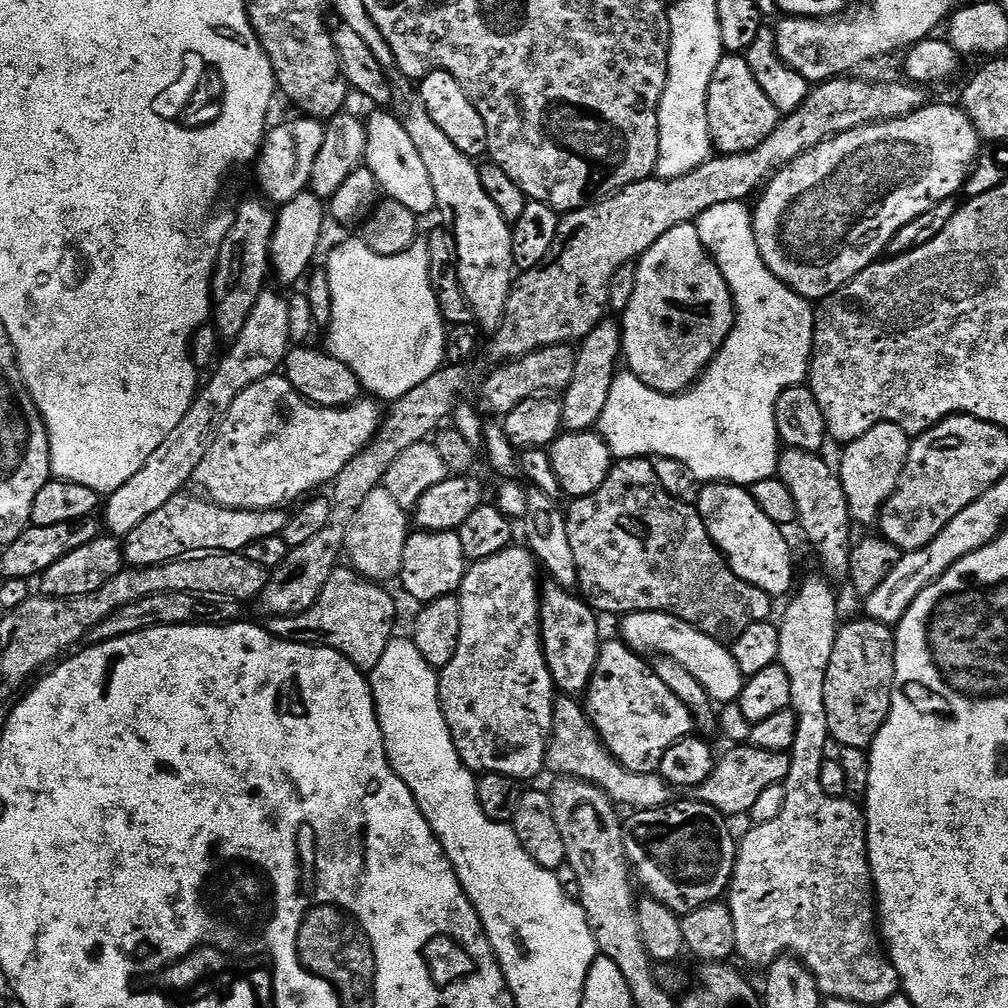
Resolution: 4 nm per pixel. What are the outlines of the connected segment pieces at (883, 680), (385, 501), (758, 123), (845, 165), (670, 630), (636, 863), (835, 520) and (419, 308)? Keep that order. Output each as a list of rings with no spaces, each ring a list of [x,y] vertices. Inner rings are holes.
[[[859,618],[836,633],[834,654],[826,666],[826,722],[828,734],[840,748],[871,749],[878,730],[888,720],[896,673],[896,634],[889,625]]]
[[[383,486],[366,494],[366,502],[356,507],[356,513],[346,530],[344,552],[346,560],[365,580],[373,582],[395,581],[402,570],[402,550],[410,535],[410,516]]]
[[[726,54],[718,62],[718,70],[714,70],[708,101],[706,102],[706,114],[709,118],[709,134],[712,147],[717,153],[725,156],[739,156],[741,152],[754,150],[763,140],[770,138],[772,131],[782,119],[782,113],[766,98],[762,86],[754,82],[754,70],[750,70],[747,59],[740,54]]]
[[[932,102],[925,103],[923,108],[920,108],[914,114],[910,114],[909,116],[903,116],[902,118],[898,118],[897,120],[881,120],[878,124],[863,124],[860,128],[855,128],[854,130],[850,130],[849,132],[843,132],[842,134],[838,134],[837,136],[831,136],[829,140],[824,140],[819,144],[818,147],[813,148],[811,152],[807,152],[806,154],[802,154],[798,159],[794,162],[790,162],[785,168],[781,168],[779,172],[776,173],[775,176],[772,177],[771,180],[768,181],[766,187],[759,193],[758,199],[755,201],[757,204],[754,204],[754,211],[752,214],[752,225],[754,226],[754,238],[758,242],[758,254],[762,254],[762,262],[766,262],[766,266],[768,269],[776,275],[781,282],[788,288],[792,288],[796,293],[805,300],[809,302],[819,302],[822,300],[828,299],[828,297],[832,296],[836,293],[836,291],[843,285],[849,284],[853,278],[858,275],[862,270],[866,270],[871,264],[877,263],[887,253],[888,251],[888,243],[892,241],[894,238],[894,234],[898,234],[898,230],[902,230],[902,226],[906,226],[906,222],[914,222],[914,218],[918,218],[918,214],[926,214],[926,210],[930,210],[935,204],[938,202],[942,202],[943,200],[953,199],[957,194],[963,189],[964,185],[968,180],[968,175],[973,169],[973,165],[977,161],[977,157],[980,156],[982,152],[982,139],[979,133],[976,132],[975,126],[972,124],[970,118],[964,112],[964,110],[957,106],[955,103],[952,104],[932,104]]]
[[[629,612],[619,624],[619,635],[633,652],[653,652],[653,657],[656,658],[674,658],[674,662],[686,666],[686,670],[690,670],[690,674],[694,674],[694,678],[702,682],[702,686],[708,691],[708,697],[717,705],[735,705],[739,701],[746,678],[742,670],[738,670],[738,662],[734,662],[732,649],[727,643],[710,638],[694,626],[665,612]]]
[[[695,798],[684,800],[681,804],[669,802],[662,808],[636,810],[623,821],[624,849],[635,879],[649,888],[651,895],[661,900],[677,916],[698,910],[702,906],[719,901],[729,891],[732,871],[736,868],[737,837],[732,837],[728,829],[729,821],[723,812],[714,806],[701,804]]]
[[[789,448],[781,451],[778,479],[787,486],[790,494],[794,494],[794,502],[798,506],[800,515],[799,527],[804,527],[809,542],[820,554],[827,570],[832,572],[831,579],[844,582],[847,581],[850,570],[850,554],[854,543],[854,535],[852,536],[854,521],[848,509],[846,494],[842,490],[842,482],[837,469],[833,465],[831,468],[823,460],[824,458],[823,455],[806,450]]]
[[[360,238],[344,240],[329,254],[326,271],[332,295],[332,321],[326,329],[326,348],[338,362],[346,362],[354,370],[365,393],[391,402],[402,398],[402,394],[410,394],[414,386],[440,371],[445,363],[446,325],[430,286],[427,239],[417,238],[404,253],[393,256],[375,253]]]

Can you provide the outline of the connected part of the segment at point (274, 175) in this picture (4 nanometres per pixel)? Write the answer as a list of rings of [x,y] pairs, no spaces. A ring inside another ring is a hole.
[[[299,118],[293,124],[280,124],[267,133],[258,153],[256,180],[265,197],[273,205],[288,204],[310,185],[310,174],[314,172],[314,161],[322,147],[324,124],[311,118]],[[260,160],[260,161],[259,161]]]

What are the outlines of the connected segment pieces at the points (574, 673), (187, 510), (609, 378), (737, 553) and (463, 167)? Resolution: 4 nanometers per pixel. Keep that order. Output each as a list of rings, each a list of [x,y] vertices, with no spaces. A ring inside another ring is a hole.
[[[548,582],[540,590],[540,641],[557,693],[573,698],[587,693],[602,643],[597,613],[573,589]]]
[[[188,495],[170,498],[162,510],[150,514],[146,522],[134,526],[132,533],[123,537],[124,559],[131,567],[149,568],[155,564],[179,560],[189,554],[243,553],[244,548],[250,546],[250,542],[258,542],[258,538],[281,535],[289,517],[287,511],[275,508],[267,508],[264,512],[247,512],[221,508],[219,504],[213,504],[199,495]]]
[[[611,318],[601,320],[598,326],[594,326],[594,330],[590,330],[590,334],[586,334],[584,340],[579,341],[574,378],[562,393],[562,424],[567,431],[586,432],[599,425],[602,410],[606,410],[610,386],[618,371],[616,363],[621,363],[623,351],[624,334],[621,325],[617,321],[615,324]]]
[[[723,482],[705,483],[700,489],[698,507],[710,538],[718,545],[720,552],[727,558],[728,565],[734,570],[734,574],[738,574],[738,578],[742,578],[773,598],[784,595],[787,597],[793,591],[792,548],[788,545],[787,538],[780,533],[783,532],[781,525],[770,522],[770,518],[766,518],[766,514],[758,510],[758,502],[754,502],[751,491],[747,487]]]
[[[415,91],[401,98],[398,112],[403,119],[406,134],[410,134],[410,142],[414,142],[414,150],[418,150],[418,154],[422,154],[422,162],[426,162],[426,171],[434,186],[437,209],[456,220],[454,263],[462,294],[472,308],[473,321],[485,333],[494,333],[500,329],[514,283],[516,263],[510,222],[498,214],[498,206],[494,206],[494,202],[490,202],[490,194],[482,190],[477,161],[462,154],[462,150],[458,150],[458,146],[454,146],[454,142],[450,142],[450,138],[446,138],[438,126],[434,126],[430,114],[426,114],[426,106]]]

